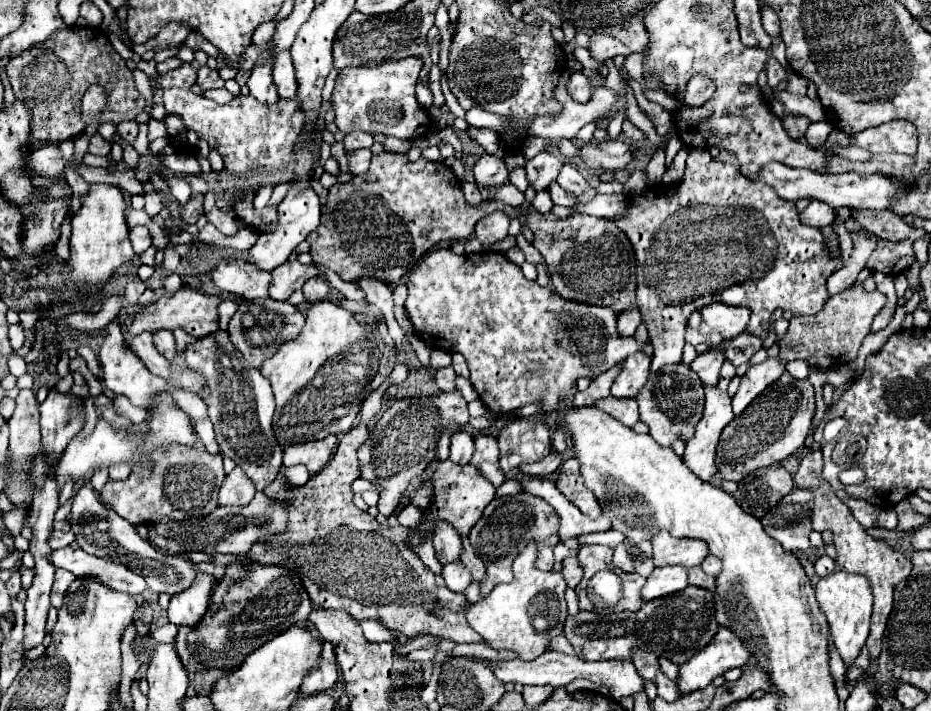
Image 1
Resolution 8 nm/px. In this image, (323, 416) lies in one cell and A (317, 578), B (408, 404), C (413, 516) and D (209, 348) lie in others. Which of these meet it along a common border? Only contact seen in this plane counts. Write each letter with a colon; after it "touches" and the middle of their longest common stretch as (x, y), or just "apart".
A: touches (358, 413)
B: apart
C: apart
D: touches (274, 406)

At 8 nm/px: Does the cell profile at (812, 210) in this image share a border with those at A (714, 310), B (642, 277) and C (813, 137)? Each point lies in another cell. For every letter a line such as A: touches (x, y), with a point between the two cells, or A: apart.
A: apart
B: touches (805, 224)
C: apart

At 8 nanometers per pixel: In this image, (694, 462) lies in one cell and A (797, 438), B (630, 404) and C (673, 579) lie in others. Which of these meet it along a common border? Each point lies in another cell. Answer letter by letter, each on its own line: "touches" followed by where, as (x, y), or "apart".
A: touches (718, 443)
B: apart
C: apart

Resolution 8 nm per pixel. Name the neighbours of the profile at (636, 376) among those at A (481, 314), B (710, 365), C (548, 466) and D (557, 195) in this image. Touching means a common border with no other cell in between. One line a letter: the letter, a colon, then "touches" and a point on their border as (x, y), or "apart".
A: touches (631, 353)
B: apart
C: apart
D: apart

